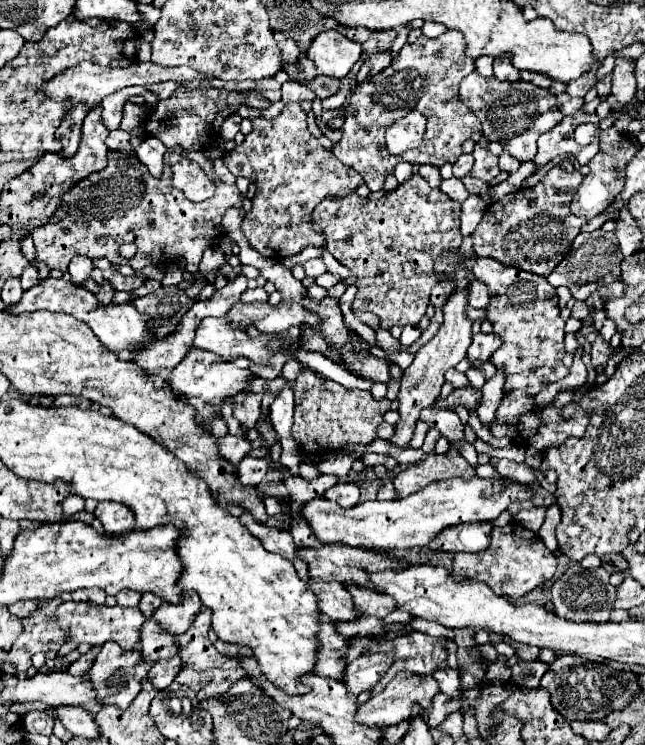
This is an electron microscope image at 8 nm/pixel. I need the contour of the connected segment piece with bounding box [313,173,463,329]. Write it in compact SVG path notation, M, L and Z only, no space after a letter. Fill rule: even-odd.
M413 173L395 191L389 191L377 201L359 197L357 193L345 195L343 199L323 199L313 211L313 221L327 235L327 251L357 277L353 311L371 311L379 317L383 329L391 329L393 325L417 325L425 315L431 289L439 281L435 273L435 259L445 249L457 249L463 239L459 231L459 211L459 201L449 199L449 195L441 189L429 187L419 173Z

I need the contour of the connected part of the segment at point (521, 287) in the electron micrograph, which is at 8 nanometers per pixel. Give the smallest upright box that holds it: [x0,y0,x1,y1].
[471,259,569,395]

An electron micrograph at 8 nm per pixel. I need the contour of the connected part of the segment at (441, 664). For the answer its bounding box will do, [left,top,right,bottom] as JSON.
[369,633,447,695]

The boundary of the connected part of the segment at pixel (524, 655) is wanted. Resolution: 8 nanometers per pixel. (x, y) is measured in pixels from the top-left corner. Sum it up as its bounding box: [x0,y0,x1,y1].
[505,637,539,661]

